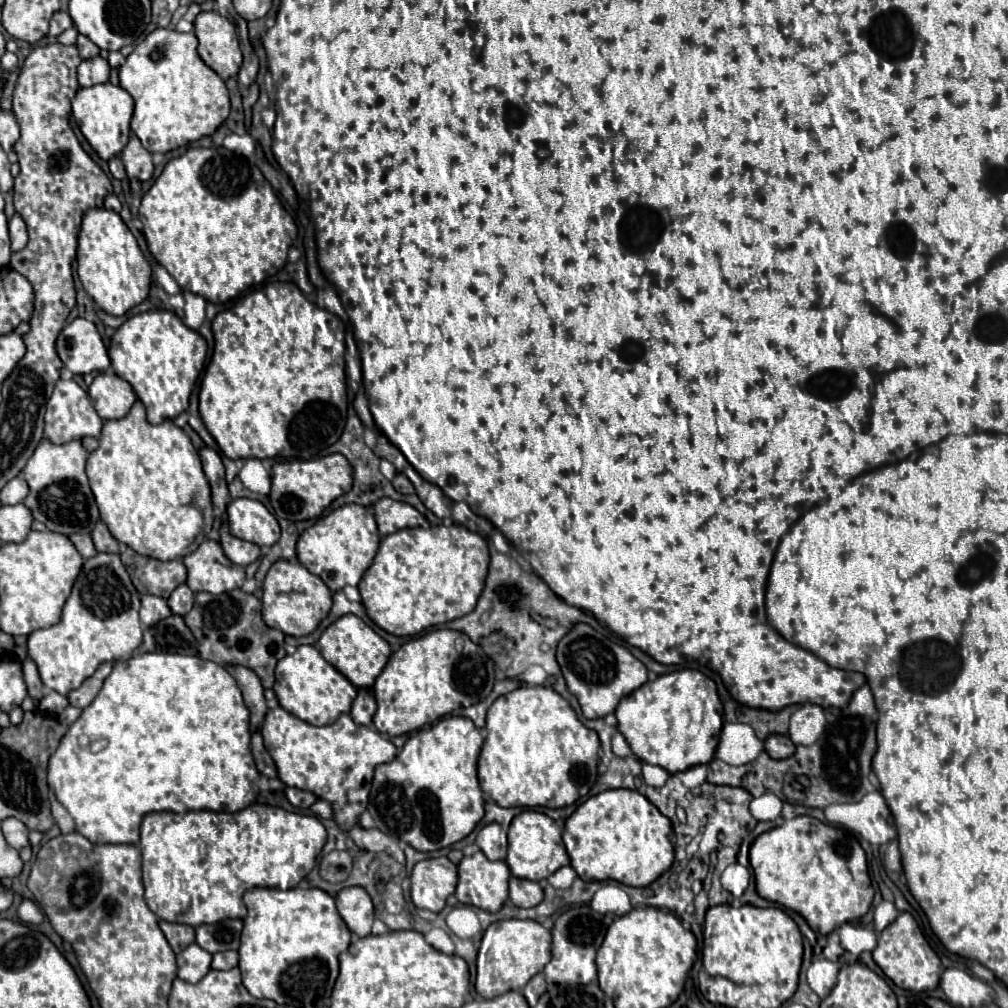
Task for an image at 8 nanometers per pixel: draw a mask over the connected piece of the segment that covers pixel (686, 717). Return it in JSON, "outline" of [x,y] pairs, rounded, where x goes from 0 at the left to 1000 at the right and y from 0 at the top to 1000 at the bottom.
{"outline":[[[679,663],[666,669],[652,671],[652,675],[648,677],[640,677],[636,683],[632,683],[614,696],[610,710],[614,714],[614,726],[620,730],[628,748],[634,754],[642,758],[652,758],[660,762],[664,768],[670,768],[691,758],[703,758],[707,754],[717,720],[717,698],[711,690],[711,681],[705,673],[701,673],[693,665]]]}

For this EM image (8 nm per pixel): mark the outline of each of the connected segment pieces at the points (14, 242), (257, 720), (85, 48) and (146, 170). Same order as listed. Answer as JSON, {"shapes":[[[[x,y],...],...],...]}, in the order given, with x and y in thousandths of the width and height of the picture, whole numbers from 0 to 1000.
{"shapes":[[[[15,210],[13,216],[9,218],[9,232],[11,232],[11,246],[13,250],[23,248],[27,242],[27,222],[23,220],[23,216]]],[[[229,661],[227,667],[235,675],[235,681],[241,687],[241,694],[249,706],[249,726],[255,726],[259,722],[263,706],[265,706],[265,698],[261,692],[261,681],[259,681],[255,669],[247,663]]],[[[82,34],[76,36],[76,50],[78,50],[78,56],[80,56],[82,60],[98,56],[98,48],[96,48],[86,36],[82,36]]],[[[130,135],[124,149],[120,151],[120,159],[124,163],[126,175],[136,177],[136,179],[148,179],[152,175],[152,161],[150,161],[150,151],[142,147],[138,137]]]]}

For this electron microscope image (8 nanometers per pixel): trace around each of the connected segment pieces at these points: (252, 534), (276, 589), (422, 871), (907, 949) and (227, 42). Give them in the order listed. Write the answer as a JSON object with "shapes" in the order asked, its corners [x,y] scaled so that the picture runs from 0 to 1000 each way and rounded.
{"shapes":[[[[235,494],[227,498],[225,522],[229,532],[255,542],[271,542],[279,530],[273,512],[257,496],[247,494]]],[[[275,556],[261,577],[261,615],[265,621],[279,625],[281,629],[289,631],[305,631],[309,629],[316,617],[326,609],[328,605],[328,593],[330,587],[322,581],[322,577],[309,569],[301,560],[287,558],[287,556]]],[[[426,851],[416,855],[408,867],[408,893],[418,903],[438,905],[441,893],[451,885],[453,859],[443,851]]],[[[894,905],[880,923],[872,927],[870,940],[866,942],[866,952],[876,962],[880,970],[884,970],[892,980],[906,982],[906,984],[918,984],[928,982],[932,976],[932,966],[936,964],[936,956],[928,942],[918,933],[914,921],[910,919],[908,911],[902,905]]],[[[209,10],[209,12],[199,12],[193,18],[191,28],[197,40],[195,52],[199,60],[209,69],[213,69],[221,79],[233,75],[241,62],[233,26],[217,12]]]]}

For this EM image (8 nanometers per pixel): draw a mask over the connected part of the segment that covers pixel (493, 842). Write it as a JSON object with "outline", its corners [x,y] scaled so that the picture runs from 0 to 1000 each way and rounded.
{"outline":[[[483,817],[473,825],[473,837],[485,853],[499,853],[501,851],[501,835],[499,823],[495,817]]]}

